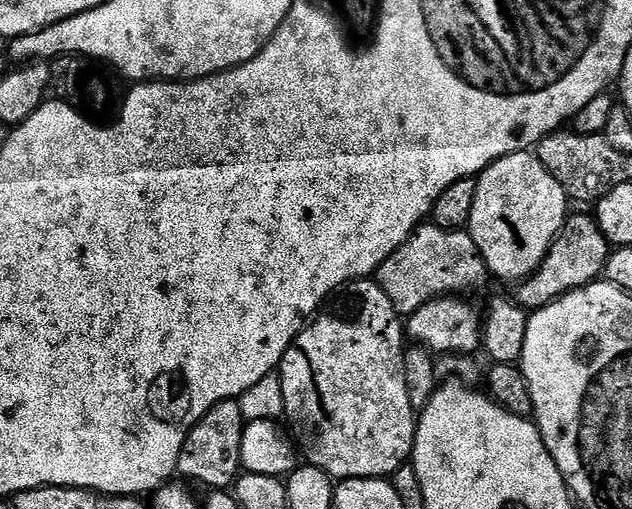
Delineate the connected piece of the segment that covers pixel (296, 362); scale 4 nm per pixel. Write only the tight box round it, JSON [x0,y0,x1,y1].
[277,281,417,480]

